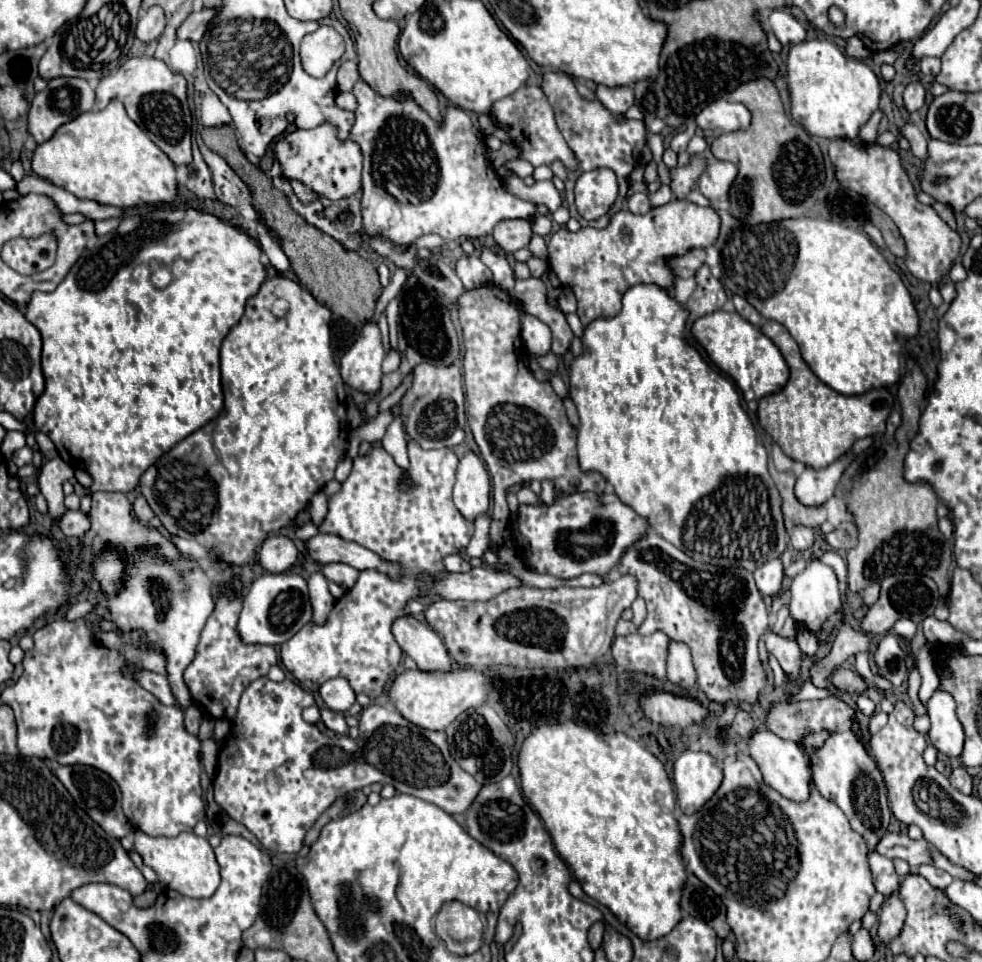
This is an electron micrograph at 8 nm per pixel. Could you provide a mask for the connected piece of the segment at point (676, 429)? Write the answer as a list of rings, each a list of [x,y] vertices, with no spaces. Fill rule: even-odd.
[[[635,285],[623,295],[623,309],[613,319],[595,319],[583,335],[583,355],[571,363],[569,379],[571,389],[569,395],[579,411],[579,429],[577,429],[577,453],[579,453],[579,467],[583,471],[597,471],[605,477],[607,483],[613,485],[615,495],[639,513],[649,527],[659,533],[663,539],[673,543],[677,549],[687,553],[695,561],[703,561],[707,565],[719,567],[743,567],[747,571],[755,571],[759,565],[777,559],[783,555],[787,547],[787,533],[783,527],[783,511],[781,511],[781,495],[767,471],[767,451],[759,443],[753,423],[749,421],[747,413],[741,407],[739,393],[735,385],[713,371],[703,357],[683,341],[683,329],[687,321],[687,311],[675,299],[667,295],[667,291],[659,289],[657,285]]]

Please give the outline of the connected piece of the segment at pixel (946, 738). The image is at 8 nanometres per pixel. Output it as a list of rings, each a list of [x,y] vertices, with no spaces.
[[[937,689],[925,707],[931,719],[931,743],[947,757],[959,757],[963,751],[965,735],[955,713],[955,699],[949,693]]]

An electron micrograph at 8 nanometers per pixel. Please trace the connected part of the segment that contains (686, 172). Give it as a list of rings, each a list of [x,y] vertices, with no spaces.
[[[691,155],[689,163],[685,167],[677,165],[673,169],[669,169],[669,177],[671,177],[671,185],[669,187],[673,191],[673,197],[685,201],[687,195],[697,189],[697,181],[699,181],[699,177],[701,177],[705,167],[707,167],[707,161],[703,157]]]

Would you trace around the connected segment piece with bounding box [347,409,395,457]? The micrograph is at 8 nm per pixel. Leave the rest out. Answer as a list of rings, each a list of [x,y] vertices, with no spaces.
[[[387,409],[387,411],[381,411],[373,421],[369,423],[363,423],[359,429],[355,429],[351,433],[351,439],[347,443],[347,455],[349,457],[355,457],[357,455],[357,447],[361,441],[369,441],[369,443],[377,443],[383,435],[385,435],[385,429],[387,425],[393,421],[393,411]]]

